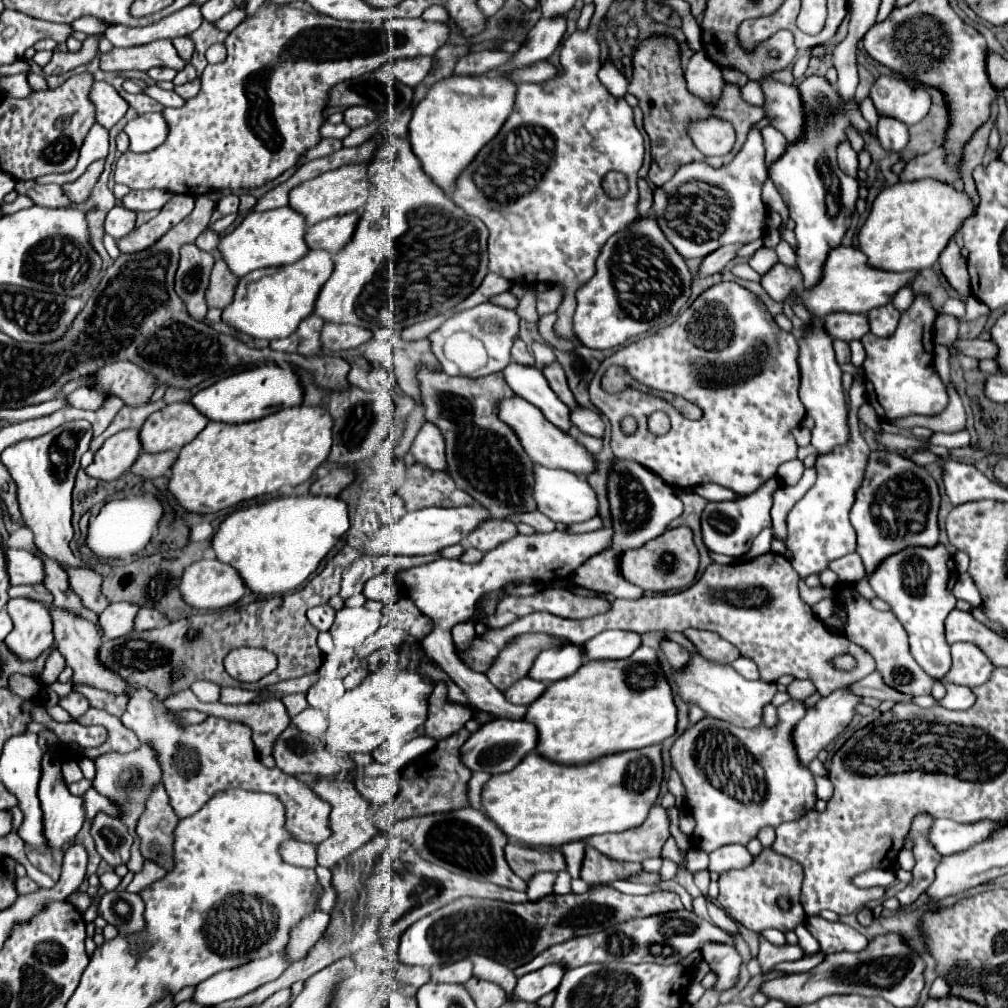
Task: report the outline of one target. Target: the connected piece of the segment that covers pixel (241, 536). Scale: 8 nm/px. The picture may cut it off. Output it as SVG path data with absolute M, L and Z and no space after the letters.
M277 497L231 513L213 537L213 551L219 561L233 565L249 591L259 595L297 589L317 571L323 557L349 529L349 507L339 497Z

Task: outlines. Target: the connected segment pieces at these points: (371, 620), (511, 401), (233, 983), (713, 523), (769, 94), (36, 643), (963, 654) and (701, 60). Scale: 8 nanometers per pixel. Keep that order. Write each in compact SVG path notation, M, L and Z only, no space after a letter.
M345 607L337 611L329 633L335 647L357 647L379 629L379 621L381 613L367 611L365 607Z
M513 395L513 397L501 399L497 403L497 417L513 429L513 433L517 435L517 439L521 441L525 453L531 457L533 463L539 463L539 465L545 465L551 469L565 469L565 471L577 473L581 477L585 477L587 473L591 473L595 469L591 453L587 453L587 449L581 447L569 433L563 433L553 423L549 423L545 419L545 415L535 405L525 401L523 397Z
M287 949L279 953L271 953L263 959L253 959L241 967L221 971L197 985L193 1001L199 1005L217 1005L229 999L243 997L261 985L277 979L291 965Z
M771 477L765 481L755 493L737 497L733 501L709 501L707 507L703 509L701 515L701 527L703 527L703 543L707 545L709 551L721 553L721 555L731 555L731 557L741 557L751 549L753 539L759 535L761 529L771 527L771 505L773 505L773 493L781 487L777 477Z
M765 77L761 81L763 93L765 93L765 111L771 119L771 125L779 129L789 143L801 141L805 135L805 111L801 93L793 89L793 85L783 85L773 81L771 77Z
M25 597L9 599L7 611L13 619L13 631L5 643L21 659L35 659L53 645L53 625L49 607Z
M957 643L953 645L953 667L943 683L949 681L965 687L977 687L989 679L991 671L993 665L989 665L989 659L979 647Z
M699 51L691 57L685 71L685 79L689 91L703 103L715 105L721 99L725 79L721 75L721 69L717 69L717 65L713 65L713 61L705 57L705 51Z

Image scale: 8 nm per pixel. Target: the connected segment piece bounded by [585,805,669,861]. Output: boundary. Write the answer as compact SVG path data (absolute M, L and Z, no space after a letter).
M655 805L639 829L625 833L607 833L587 837L585 843L615 861L645 861L659 857L665 841L669 839L669 817L661 805Z

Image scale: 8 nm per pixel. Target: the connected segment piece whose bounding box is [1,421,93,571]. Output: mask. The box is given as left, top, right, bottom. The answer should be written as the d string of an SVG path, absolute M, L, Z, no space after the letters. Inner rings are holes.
M73 421L63 425L61 429L47 433L45 437L37 437L33 441L21 441L17 445L7 447L1 453L1 459L5 461L7 469L11 471L17 489L19 489L19 507L25 525L33 531L35 547L49 559L53 559L61 569L91 569L89 563L75 557L69 543L73 539L73 527L71 527L71 491L75 485L77 471L81 467L81 457L85 451L89 451L93 439L93 429L89 421ZM61 433L69 435L69 455L65 455L65 465L57 465L51 461L51 449L55 441L61 437Z

